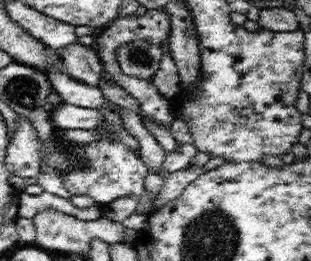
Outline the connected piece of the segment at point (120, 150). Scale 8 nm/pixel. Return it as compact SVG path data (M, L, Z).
M109 126L101 128L98 132L112 133L111 137L114 137L114 140L110 143L105 142L105 140L95 140L90 144L73 144L73 153L90 164L87 164L82 171L73 171L70 175L63 177L66 188L72 195L89 195L101 204L108 204L121 198L133 199L135 212L147 215L153 212L157 207L158 193L147 189L145 185L149 173L148 165L141 160L135 151L120 142Z

